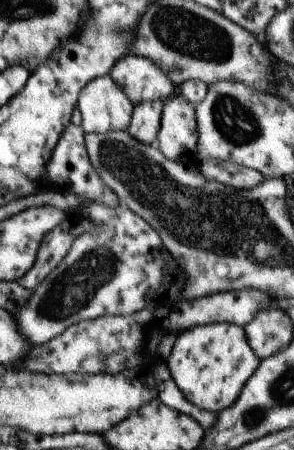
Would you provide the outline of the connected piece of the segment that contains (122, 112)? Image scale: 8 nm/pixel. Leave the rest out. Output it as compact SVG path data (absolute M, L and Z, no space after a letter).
M108 75L86 84L80 91L77 107L81 112L81 127L94 134L126 131L134 110L133 102Z

